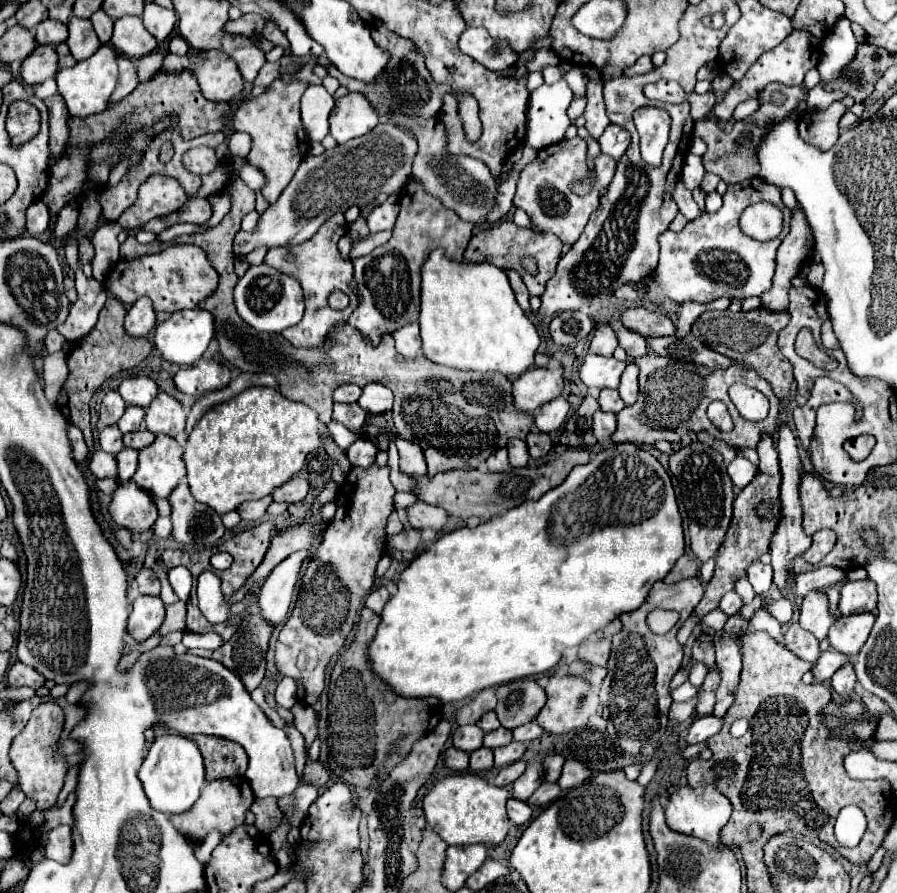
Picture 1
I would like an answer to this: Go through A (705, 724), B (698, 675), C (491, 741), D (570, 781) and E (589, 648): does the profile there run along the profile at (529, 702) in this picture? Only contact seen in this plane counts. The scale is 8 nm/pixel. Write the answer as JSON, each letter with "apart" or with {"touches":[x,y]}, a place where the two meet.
{"A":"apart","B":"apart","C":{"touches":[505,727]},"D":"apart","E":"apart"}

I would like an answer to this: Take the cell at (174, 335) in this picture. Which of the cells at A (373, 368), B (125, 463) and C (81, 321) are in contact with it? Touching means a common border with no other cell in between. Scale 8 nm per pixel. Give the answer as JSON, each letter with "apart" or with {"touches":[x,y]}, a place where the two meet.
{"A":{"touches":[212,318]},"B":"apart","C":"apart"}

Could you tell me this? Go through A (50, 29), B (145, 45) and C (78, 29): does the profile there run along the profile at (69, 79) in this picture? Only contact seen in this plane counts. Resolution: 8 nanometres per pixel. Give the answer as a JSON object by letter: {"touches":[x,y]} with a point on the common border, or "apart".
{"A":"apart","B":{"touches":[114,47]},"C":{"touches":[92,55]}}

